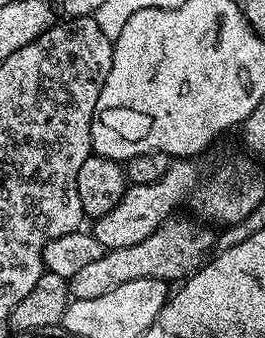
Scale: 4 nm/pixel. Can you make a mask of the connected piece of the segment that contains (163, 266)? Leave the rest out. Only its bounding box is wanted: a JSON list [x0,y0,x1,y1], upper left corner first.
[68,221,214,300]

